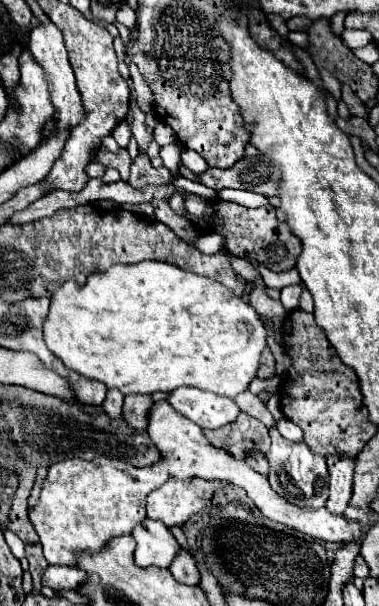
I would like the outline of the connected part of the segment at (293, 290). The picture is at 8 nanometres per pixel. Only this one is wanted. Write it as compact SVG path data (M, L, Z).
M298 283L298 285L288 285L288 287L282 289L282 297L280 297L280 301L282 301L282 305L286 307L286 311L294 311L294 309L298 309L298 299L300 299L302 289L304 289L302 283Z

